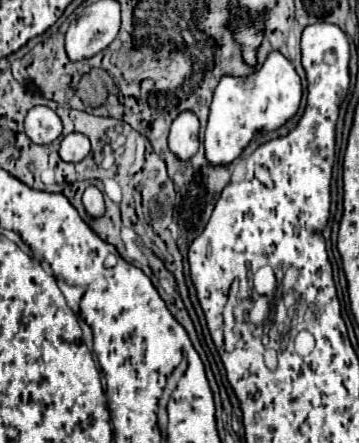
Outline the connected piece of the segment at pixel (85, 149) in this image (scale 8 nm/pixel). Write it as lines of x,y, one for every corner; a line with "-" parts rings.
75,131
75,133
69,133
63,137
61,141
61,149
59,149
59,155
63,161
69,161
69,163
77,163
81,161
87,153
89,153
91,145
89,145
89,139
87,135

